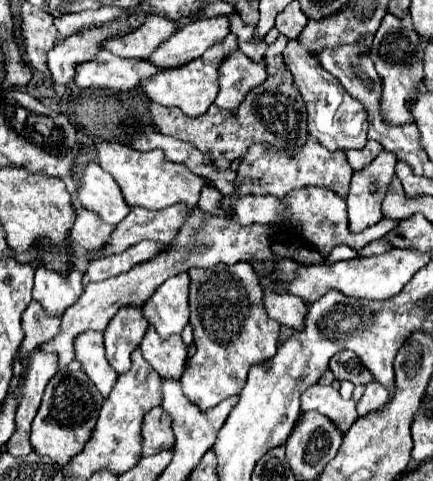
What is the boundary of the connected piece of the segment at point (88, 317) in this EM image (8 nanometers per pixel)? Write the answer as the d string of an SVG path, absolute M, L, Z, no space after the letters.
M195 207L195 211L189 215L187 223L177 233L177 237L169 243L165 253L157 255L155 259L151 259L147 263L135 265L127 273L109 277L99 283L85 285L81 299L63 313L61 331L55 335L55 339L43 343L39 349L47 351L47 353L57 353L59 369L65 369L75 359L73 343L75 343L77 335L81 335L83 331L89 331L89 329L105 331L109 321L115 317L115 313L121 307L125 307L129 303L143 305L169 277L189 271L191 267L207 269L207 267L215 267L215 263L235 265L239 261L251 261L253 257L261 259L261 261L273 257L275 253L271 251L271 243L275 243L275 241L271 241L271 235L277 235L277 233L279 233L279 227L263 227L263 225L243 227L243 225L239 225L239 221L235 217L215 217L215 215L205 213L199 207Z

